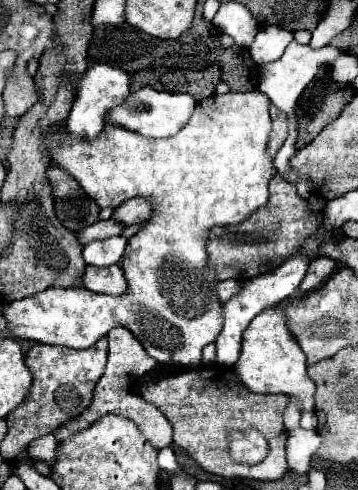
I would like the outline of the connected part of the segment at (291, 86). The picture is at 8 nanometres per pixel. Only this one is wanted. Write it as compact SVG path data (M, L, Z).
M293 40L283 56L275 62L269 62L269 64L263 64L261 66L261 82L259 82L259 90L263 94L267 94L271 98L271 102L277 102L277 106L287 114L289 118L289 136L285 140L285 144L281 146L281 150L277 152L273 164L275 164L275 170L277 174L281 176L287 176L293 168L291 168L291 158L295 156L295 138L297 138L297 130L295 130L295 104L297 104L297 98L301 96L301 92L305 90L305 86L315 78L319 66L323 64L333 64L337 58L341 56L341 50L335 48L335 46L323 46L319 50L313 50L311 46L305 46L305 44L299 44L297 40Z

